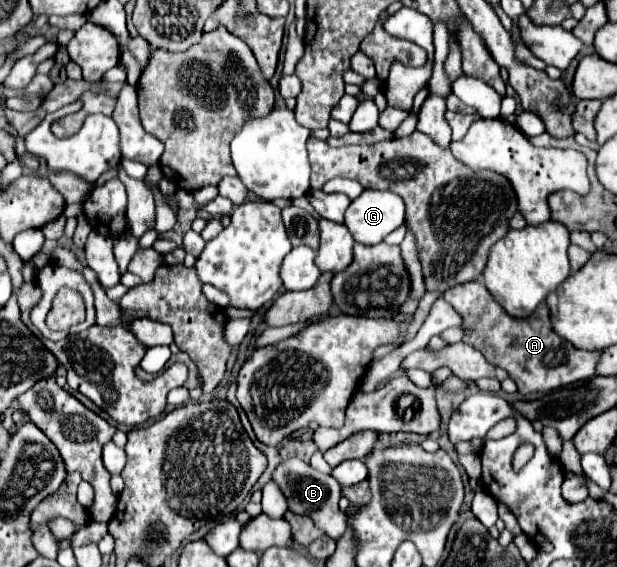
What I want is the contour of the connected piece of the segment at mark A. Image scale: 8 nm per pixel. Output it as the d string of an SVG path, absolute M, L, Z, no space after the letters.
M468 281L448 289L442 295L462 317L462 331L464 343L478 349L488 363L498 365L508 371L510 379L518 385L518 393L544 393L574 381L592 379L596 375L596 361L600 353L596 351L580 351L572 347L572 343L564 341L560 335L554 333L548 307L540 303L536 311L526 317L518 319L508 315L488 293L488 289L480 281Z

